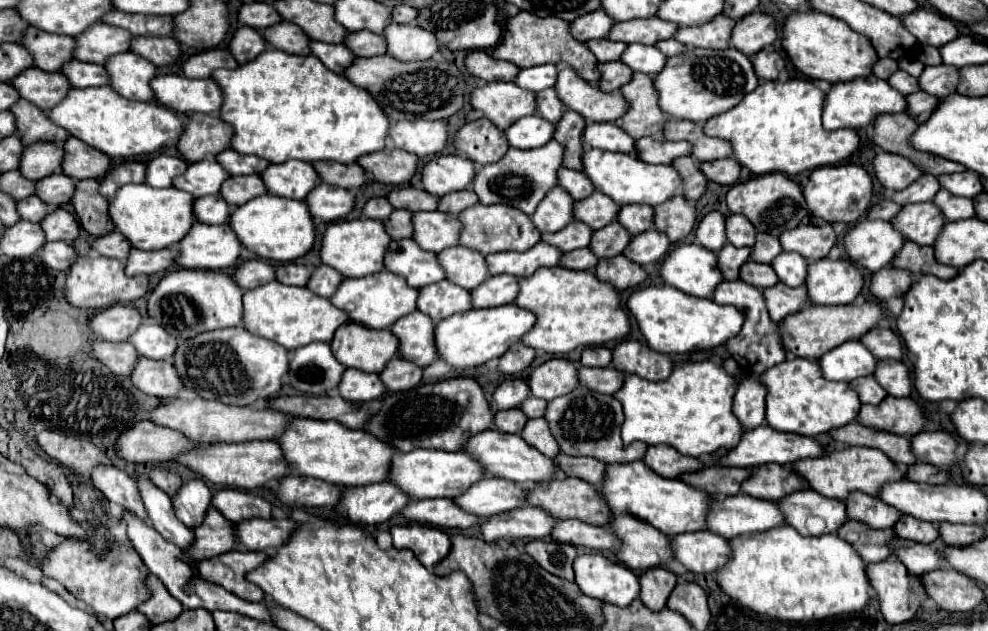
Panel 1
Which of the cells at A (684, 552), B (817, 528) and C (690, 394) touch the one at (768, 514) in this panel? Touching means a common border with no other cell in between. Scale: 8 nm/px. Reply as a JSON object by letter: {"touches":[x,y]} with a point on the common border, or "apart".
{"A":{"touches":[717,534]},"B":{"touches":[781,512]},"C":"apart"}

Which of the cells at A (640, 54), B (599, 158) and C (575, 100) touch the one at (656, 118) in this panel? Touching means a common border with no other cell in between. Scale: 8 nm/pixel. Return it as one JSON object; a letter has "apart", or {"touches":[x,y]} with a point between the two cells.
{"A":{"touches":[643,72]},"B":"apart","C":{"touches":[627,107]}}

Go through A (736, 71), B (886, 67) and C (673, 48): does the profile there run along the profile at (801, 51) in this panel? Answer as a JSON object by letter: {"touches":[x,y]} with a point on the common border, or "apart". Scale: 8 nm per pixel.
{"A":"apart","B":{"touches":[873,65]},"C":"apart"}

